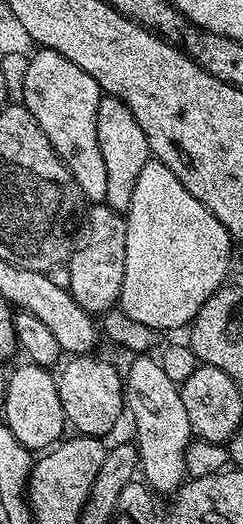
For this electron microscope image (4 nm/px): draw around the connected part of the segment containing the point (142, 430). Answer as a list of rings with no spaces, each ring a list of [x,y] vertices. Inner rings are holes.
[[[137,357],[129,367],[129,375],[124,376],[124,393],[128,414],[133,414],[133,423],[137,426],[137,454],[139,471],[144,482],[154,492],[176,492],[186,482],[185,450],[194,438],[191,425],[187,421],[187,409],[183,409],[183,397],[178,384],[163,373],[160,362],[153,357]]]

